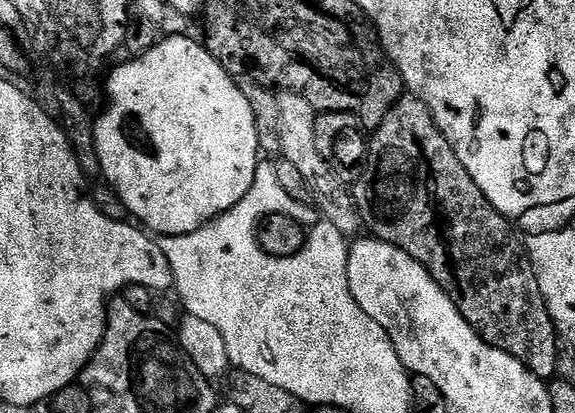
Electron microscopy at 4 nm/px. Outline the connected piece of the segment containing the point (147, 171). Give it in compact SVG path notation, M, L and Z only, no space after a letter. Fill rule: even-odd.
M171 35L169 38L159 39L158 45L152 50L148 50L142 56L127 59L127 64L122 64L110 76L110 81L106 84L106 96L110 99L110 105L106 108L106 113L100 115L94 122L94 145L98 161L102 167L101 175L106 176L105 183L114 189L114 192L124 202L127 213L147 233L158 236L183 236L192 234L198 228L215 220L217 216L224 215L240 198L248 194L248 190L253 188L256 170L260 163L260 149L256 138L256 118L252 114L252 106L248 106L248 98L244 98L239 81L224 70L216 58L201 43L192 40L189 35Z

